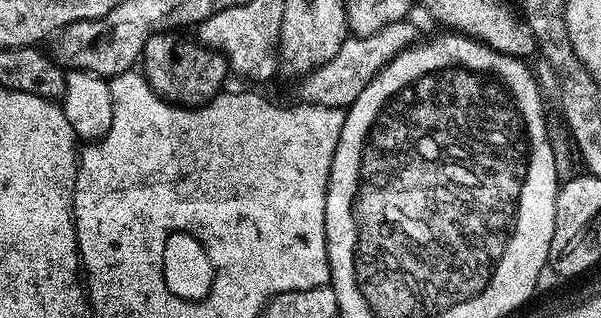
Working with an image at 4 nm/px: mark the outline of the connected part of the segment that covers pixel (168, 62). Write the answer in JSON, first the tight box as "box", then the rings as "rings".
{"box":[140,31,230,107],"rings":[[[158,31],[150,35],[141,52],[140,72],[153,90],[174,105],[196,107],[205,105],[226,88],[225,76],[230,76],[229,62],[218,49],[205,45],[196,36],[184,37],[181,31]]]}

